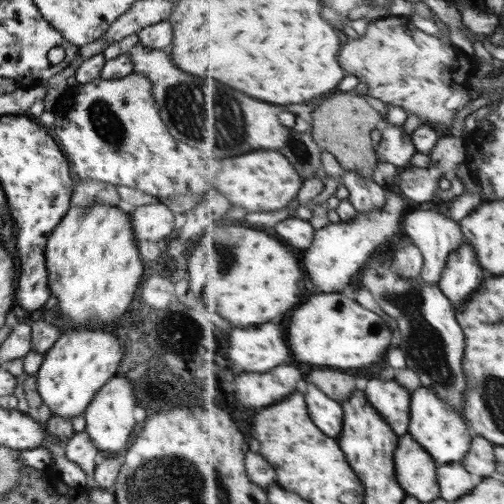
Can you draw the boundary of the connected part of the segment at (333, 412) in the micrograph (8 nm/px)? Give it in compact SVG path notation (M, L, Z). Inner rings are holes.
M316 384L310 386L308 392L308 404L310 412L314 412L316 424L328 434L328 436L342 436L345 431L344 406L330 398L326 392L322 392Z

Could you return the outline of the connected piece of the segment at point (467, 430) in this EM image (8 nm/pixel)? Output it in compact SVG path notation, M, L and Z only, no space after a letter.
M420 387L413 394L409 432L434 455L439 466L464 462L472 450L476 434L470 422L453 404L446 402L432 388Z

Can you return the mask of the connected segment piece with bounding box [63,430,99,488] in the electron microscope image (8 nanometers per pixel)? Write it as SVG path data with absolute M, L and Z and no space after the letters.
M85 430L75 432L63 445L68 460L75 462L87 474L88 484L85 488L96 488L94 458L98 456L99 450L94 446L90 435Z

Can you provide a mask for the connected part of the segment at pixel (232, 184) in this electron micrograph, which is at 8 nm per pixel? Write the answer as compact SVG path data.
M258 150L258 152L244 154L244 156L226 158L217 183L218 190L224 192L236 206L244 206L252 212L272 212L272 210L282 210L282 208L290 206L292 200L298 200L305 181L305 176L298 170L293 161L288 160L286 154L282 154L278 150Z

